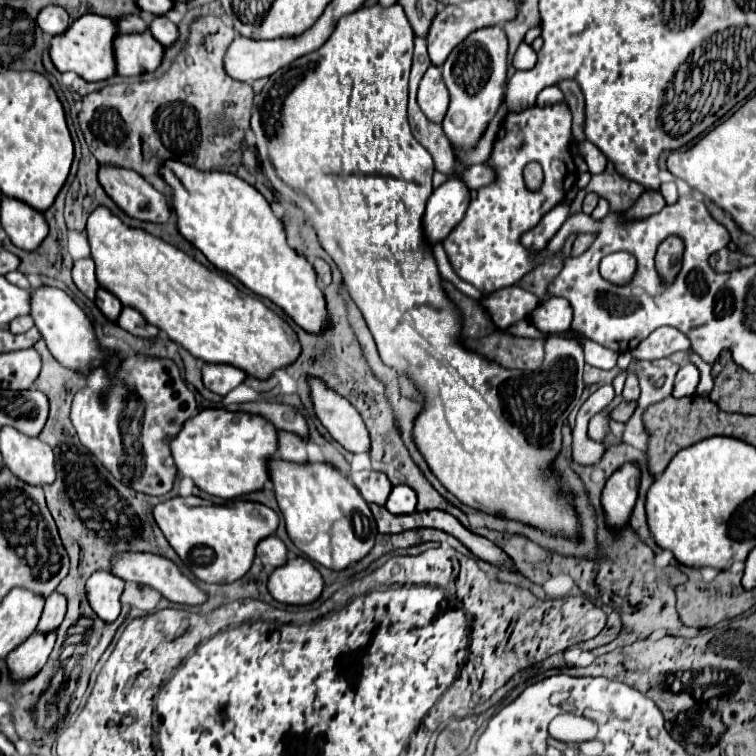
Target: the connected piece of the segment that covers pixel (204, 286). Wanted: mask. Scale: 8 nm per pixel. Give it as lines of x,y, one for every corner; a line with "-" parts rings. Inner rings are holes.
104,206
88,216
86,234
98,284
120,298
124,306
142,312
150,324
182,344
194,358
232,364
256,378
268,378
276,368
298,358
298,338
278,314
176,246
146,230
128,228

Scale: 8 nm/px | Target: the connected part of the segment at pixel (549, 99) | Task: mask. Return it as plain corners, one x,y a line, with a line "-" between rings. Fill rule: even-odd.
548,86
548,88
544,88
544,90
538,94
536,104
548,106
548,104
554,104
554,102
558,102
558,100
562,100
562,90
560,90
558,86

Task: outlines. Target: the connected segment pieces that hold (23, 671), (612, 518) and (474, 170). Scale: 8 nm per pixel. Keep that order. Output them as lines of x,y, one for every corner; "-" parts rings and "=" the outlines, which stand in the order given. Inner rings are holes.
34,630
32,636
28,636
28,640
24,640
20,648
14,648
6,658
12,678
24,680
40,672
54,648
54,642
56,642
56,632
40,636
40,632
=
626,462
606,482
602,492
602,506
610,526
622,526
628,522
630,512
636,504
640,486
640,464
=
476,164
476,166
470,166
466,172
464,172
464,180
468,184
468,188
476,190
476,188
482,188
486,184
492,184
496,178
494,170
486,164

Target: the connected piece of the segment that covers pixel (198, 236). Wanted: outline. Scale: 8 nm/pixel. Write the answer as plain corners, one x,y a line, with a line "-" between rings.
174,160
162,164
160,174
174,188
172,210
178,216
180,234
218,270
238,278
254,294
272,300
304,332
328,328
328,304
324,304
312,264
288,244
282,220
254,186
228,172
200,172

